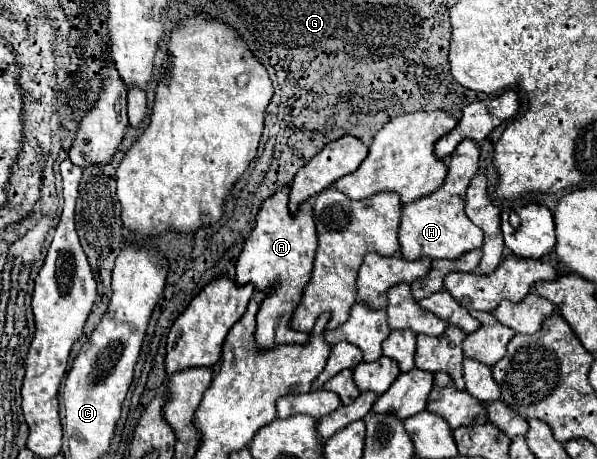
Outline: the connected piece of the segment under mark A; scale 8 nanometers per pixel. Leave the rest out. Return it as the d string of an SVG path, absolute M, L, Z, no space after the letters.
M288 187L272 195L264 201L262 209L256 217L256 227L244 243L244 249L236 261L236 277L234 281L240 285L252 283L258 291L264 291L266 297L260 303L260 311L256 315L256 345L260 351L274 349L278 345L306 345L308 333L292 331L290 317L302 299L302 291L310 281L310 269L314 265L318 239L316 227L312 219L312 205L304 201L294 215L288 211Z

